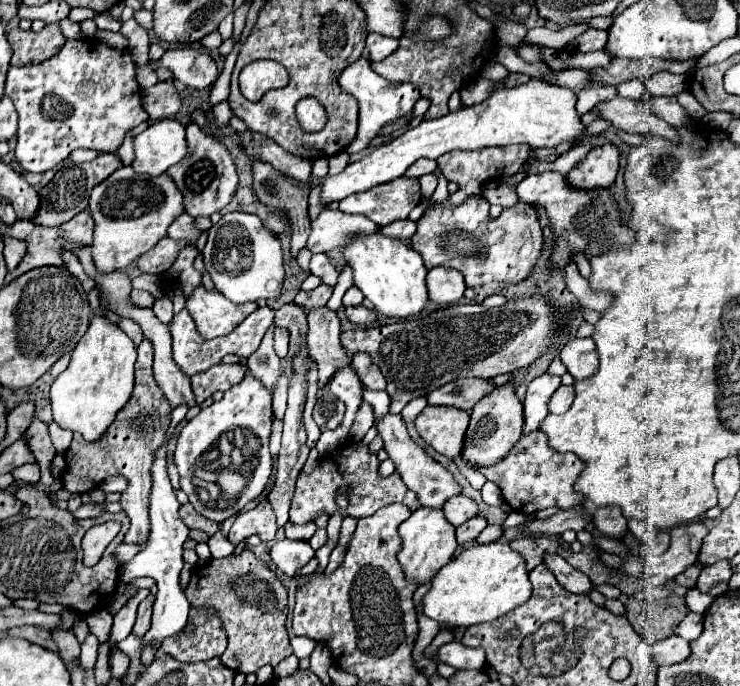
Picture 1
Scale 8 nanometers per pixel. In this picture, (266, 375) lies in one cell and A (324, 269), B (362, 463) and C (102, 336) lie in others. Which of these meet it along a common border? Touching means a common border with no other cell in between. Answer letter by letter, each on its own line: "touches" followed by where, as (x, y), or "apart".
A: apart
B: apart
C: apart

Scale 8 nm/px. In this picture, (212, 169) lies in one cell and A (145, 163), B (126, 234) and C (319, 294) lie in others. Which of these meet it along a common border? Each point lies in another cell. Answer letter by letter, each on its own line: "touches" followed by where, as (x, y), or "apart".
A: touches (186, 152)
B: touches (178, 190)
C: apart

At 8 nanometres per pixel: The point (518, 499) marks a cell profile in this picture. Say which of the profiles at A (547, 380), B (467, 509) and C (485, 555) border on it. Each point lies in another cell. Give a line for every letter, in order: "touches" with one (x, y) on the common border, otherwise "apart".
A: touches (530, 431)
B: apart
C: apart

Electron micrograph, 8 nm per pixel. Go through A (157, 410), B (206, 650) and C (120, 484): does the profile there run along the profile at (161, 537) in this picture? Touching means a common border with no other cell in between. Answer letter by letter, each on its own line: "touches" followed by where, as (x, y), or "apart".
A: touches (151, 487)
B: touches (187, 617)
C: apart

